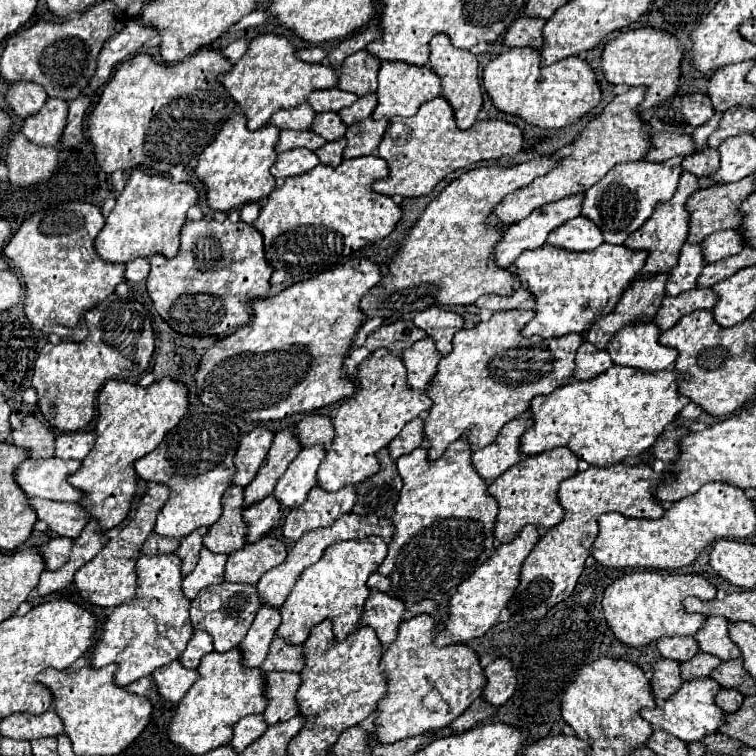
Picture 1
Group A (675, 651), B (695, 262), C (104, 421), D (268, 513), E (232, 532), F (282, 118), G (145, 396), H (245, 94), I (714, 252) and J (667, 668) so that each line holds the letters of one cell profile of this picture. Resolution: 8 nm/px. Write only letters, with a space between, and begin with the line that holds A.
A
B
C G
D
E
F
H
I
J

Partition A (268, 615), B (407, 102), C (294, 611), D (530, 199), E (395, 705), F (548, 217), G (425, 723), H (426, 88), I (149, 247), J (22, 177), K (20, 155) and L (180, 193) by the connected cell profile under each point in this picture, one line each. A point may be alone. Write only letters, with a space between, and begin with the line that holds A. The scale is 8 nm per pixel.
A
B H
C
D
E G
F
I L
J K

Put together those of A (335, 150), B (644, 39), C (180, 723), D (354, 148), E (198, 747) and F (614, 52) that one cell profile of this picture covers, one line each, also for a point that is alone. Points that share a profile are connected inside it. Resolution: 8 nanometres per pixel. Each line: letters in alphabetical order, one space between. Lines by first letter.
A
B F
C E
D

